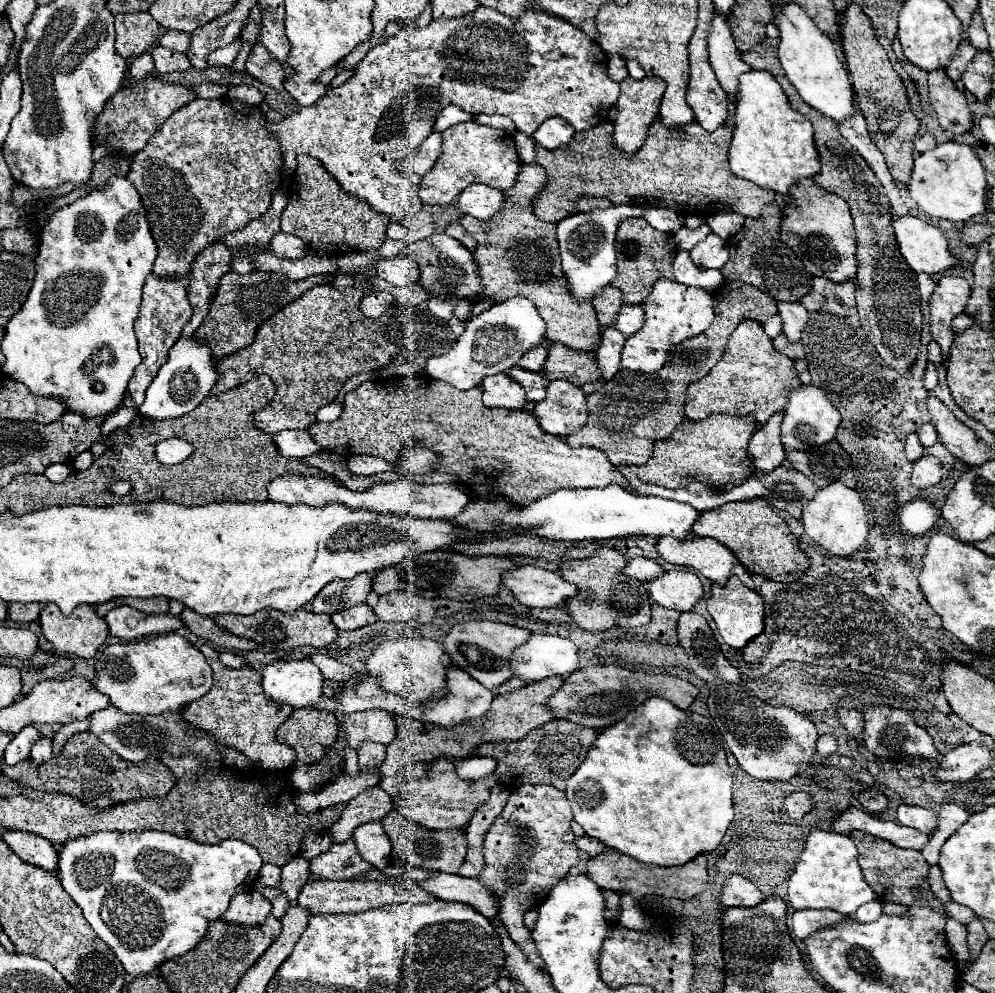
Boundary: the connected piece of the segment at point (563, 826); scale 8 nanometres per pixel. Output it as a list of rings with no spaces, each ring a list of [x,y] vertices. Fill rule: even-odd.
[[[523,784],[511,792],[503,812],[495,818],[483,840],[485,868],[479,880],[499,896],[499,918],[511,940],[515,940],[525,956],[541,970],[545,970],[545,966],[531,940],[529,928],[523,924],[523,914],[537,908],[549,894],[549,888],[553,888],[571,866],[577,866],[579,848],[575,846],[571,820],[573,812],[565,792],[545,784]]]

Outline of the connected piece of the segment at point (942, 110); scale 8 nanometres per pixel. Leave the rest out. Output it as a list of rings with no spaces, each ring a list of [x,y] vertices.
[[[941,68],[929,72],[929,100],[945,130],[965,134],[973,128],[973,112],[969,110],[965,94]]]

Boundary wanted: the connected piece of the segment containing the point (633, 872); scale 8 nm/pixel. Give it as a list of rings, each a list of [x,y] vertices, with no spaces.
[[[607,850],[595,858],[589,858],[587,862],[587,876],[601,886],[603,890],[615,890],[625,892],[633,896],[635,900],[641,900],[645,896],[661,896],[661,898],[677,898],[677,900],[689,900],[697,894],[701,894],[707,888],[707,862],[705,856],[697,856],[685,866],[673,866],[673,868],[661,868],[661,866],[649,866],[645,862],[639,862],[627,854],[621,854],[617,850]]]

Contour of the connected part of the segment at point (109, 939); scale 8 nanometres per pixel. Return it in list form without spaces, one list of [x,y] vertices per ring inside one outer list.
[[[137,830],[137,832],[95,832],[95,834],[89,834],[89,836],[71,838],[59,850],[59,864],[57,864],[57,868],[59,868],[59,878],[61,878],[61,884],[63,884],[65,892],[81,908],[85,920],[91,924],[91,928],[95,930],[95,934],[113,948],[115,956],[121,960],[123,968],[129,974],[139,976],[139,974],[149,974],[153,968],[161,966],[163,962],[167,962],[171,958],[187,954],[205,936],[207,924],[213,922],[213,920],[217,920],[217,918],[221,918],[221,914],[229,906],[231,896],[237,894],[237,892],[247,892],[251,888],[251,884],[257,880],[261,864],[263,864],[263,860],[259,856],[259,852],[253,846],[249,846],[245,842],[239,842],[239,840],[223,840],[219,844],[199,844],[199,842],[189,840],[189,838],[179,838],[175,834],[169,834],[169,832]]]

